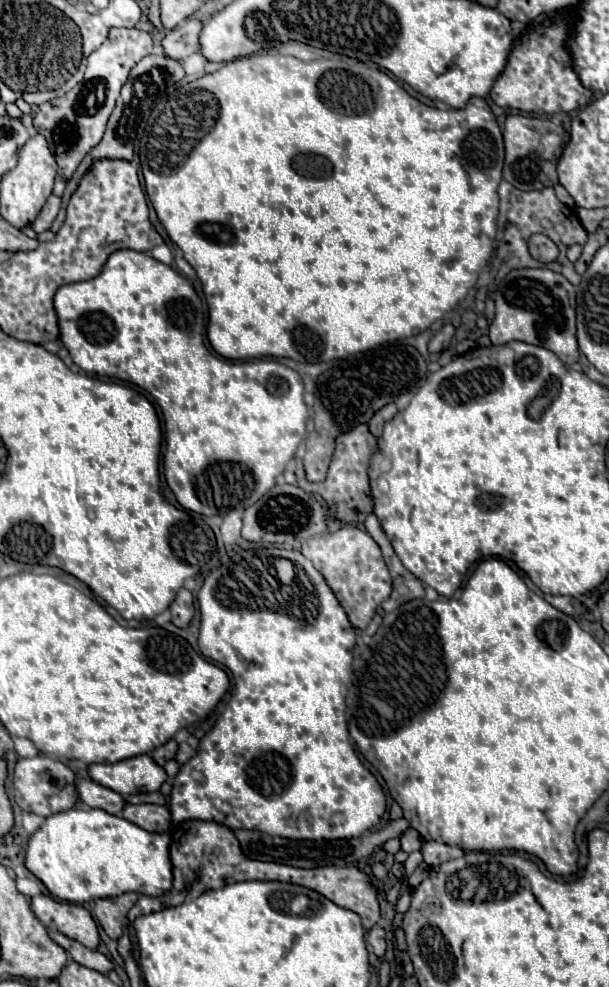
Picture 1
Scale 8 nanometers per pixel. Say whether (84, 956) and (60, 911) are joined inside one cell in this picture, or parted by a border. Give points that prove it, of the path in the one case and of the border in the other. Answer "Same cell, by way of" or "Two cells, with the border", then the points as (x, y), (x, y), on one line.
Two cells, with the border (46, 927), (58, 930), (61, 934), (77, 940), (77, 942), (91, 950), (98, 950)

